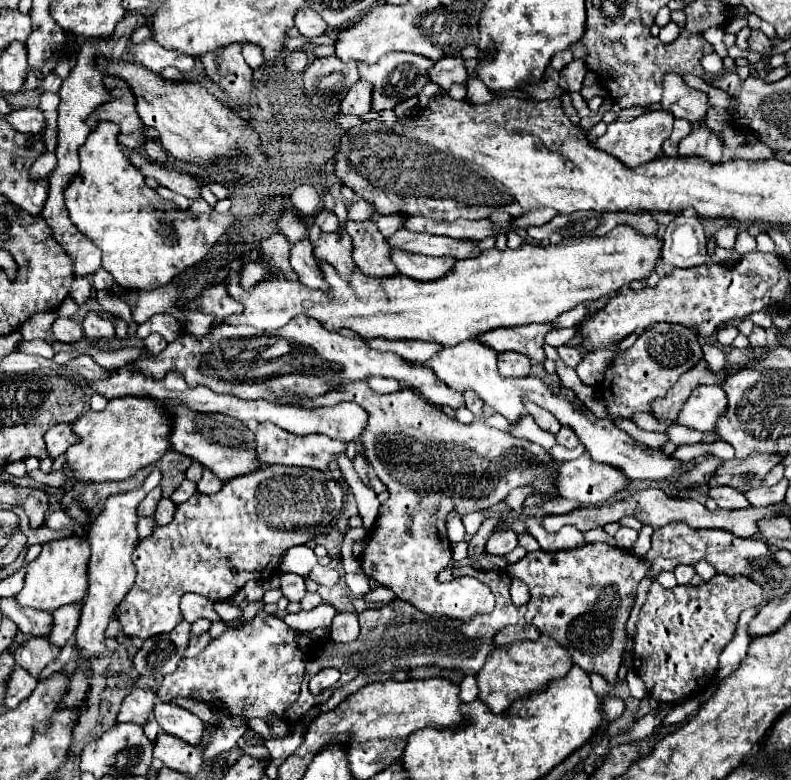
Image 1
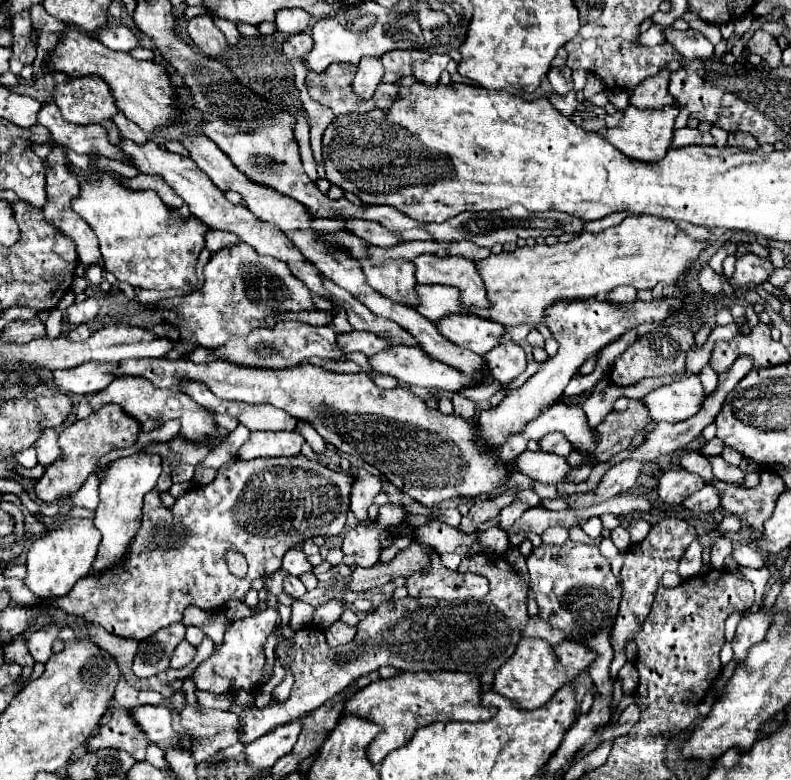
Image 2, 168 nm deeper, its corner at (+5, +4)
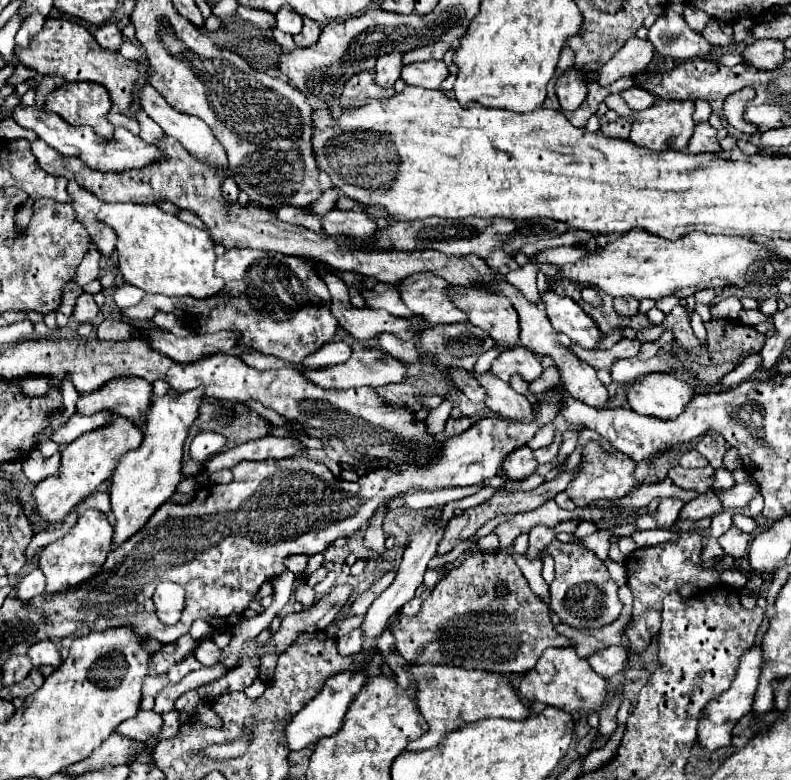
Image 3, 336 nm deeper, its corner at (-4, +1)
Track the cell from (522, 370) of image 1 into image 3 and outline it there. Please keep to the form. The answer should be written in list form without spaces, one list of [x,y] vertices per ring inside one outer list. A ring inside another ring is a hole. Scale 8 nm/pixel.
[[[514,346],[514,348],[502,350],[502,354],[494,360],[490,370],[496,376],[500,376],[504,382],[510,382],[510,378],[516,374],[522,376],[526,382],[530,382],[544,372],[536,354],[524,346]]]

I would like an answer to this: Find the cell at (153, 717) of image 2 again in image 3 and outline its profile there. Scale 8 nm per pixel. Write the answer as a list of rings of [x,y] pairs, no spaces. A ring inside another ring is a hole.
[[[138,710],[138,714],[124,720],[124,724],[116,728],[116,732],[140,742],[148,742],[152,738],[158,738],[158,734],[162,732],[162,714],[154,710]]]

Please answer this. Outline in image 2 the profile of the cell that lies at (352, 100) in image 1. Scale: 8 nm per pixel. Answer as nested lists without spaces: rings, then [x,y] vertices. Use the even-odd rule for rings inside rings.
[[[363,57],[363,61],[357,65],[357,75],[353,81],[353,89],[363,99],[371,99],[377,85],[383,77],[383,65],[379,57]]]

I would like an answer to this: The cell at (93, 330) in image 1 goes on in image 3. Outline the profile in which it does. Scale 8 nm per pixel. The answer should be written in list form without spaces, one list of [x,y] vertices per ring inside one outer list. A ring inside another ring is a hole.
[[[82,294],[78,300],[76,300],[76,308],[74,308],[74,314],[72,314],[72,318],[78,322],[78,324],[82,324],[82,322],[92,322],[92,320],[96,320],[96,316],[98,316],[98,304],[94,302],[94,298],[92,298],[92,294]]]

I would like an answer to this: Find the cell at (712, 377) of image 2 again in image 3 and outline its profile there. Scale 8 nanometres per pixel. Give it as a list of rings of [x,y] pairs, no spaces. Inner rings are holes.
[[[708,430],[708,432],[702,436],[702,440],[696,444],[696,450],[698,450],[704,458],[708,458],[710,466],[718,468],[718,460],[722,462],[724,454],[726,454],[726,442],[724,442],[724,438],[720,436],[720,432]]]

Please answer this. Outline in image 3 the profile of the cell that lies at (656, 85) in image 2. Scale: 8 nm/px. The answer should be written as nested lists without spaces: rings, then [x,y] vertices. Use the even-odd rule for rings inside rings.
[[[638,86],[624,90],[624,92],[622,92],[622,98],[624,98],[626,104],[628,104],[632,110],[636,110],[636,112],[650,108],[650,106],[658,100],[652,92],[648,92],[648,90],[644,90],[644,88],[638,88]]]

